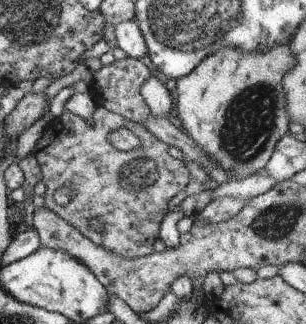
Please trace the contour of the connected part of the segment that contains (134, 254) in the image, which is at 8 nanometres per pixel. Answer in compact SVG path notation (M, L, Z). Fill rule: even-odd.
M98 105L88 120L74 116L67 111L49 120L31 153L37 157L42 171L41 182L46 187L42 196L44 207L62 218L94 245L101 245L120 257L134 259L154 252L153 243L159 236L159 227L167 212L168 201L189 183L186 165L170 157L167 154L168 149L166 144L160 143L140 124L128 121ZM118 128L129 129L134 133L140 141L140 149L129 152L114 149L108 142L108 136ZM60 186L70 191L70 201L66 206L59 206L52 198L54 191ZM88 218L95 218L104 224L104 232L97 233L91 230L86 221Z

